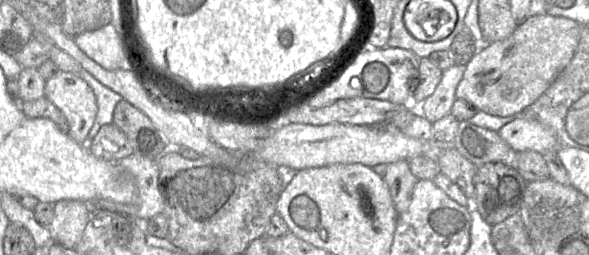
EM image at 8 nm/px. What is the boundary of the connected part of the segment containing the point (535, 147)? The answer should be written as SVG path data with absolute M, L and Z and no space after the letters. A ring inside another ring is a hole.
M516 118L497 132L517 152L532 150L545 155L561 147L552 129L531 119Z

